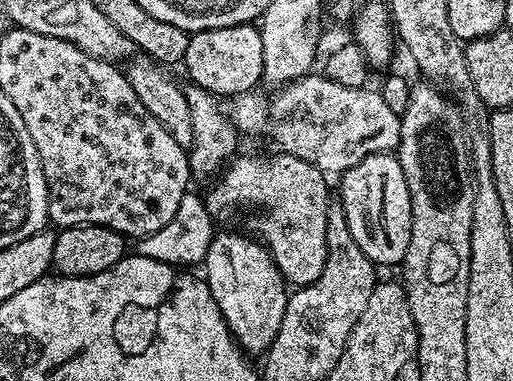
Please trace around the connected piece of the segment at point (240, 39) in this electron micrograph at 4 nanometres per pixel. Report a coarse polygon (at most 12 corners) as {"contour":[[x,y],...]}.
{"contour":[[260,30],[195,32],[182,65],[215,97],[255,90]]}

